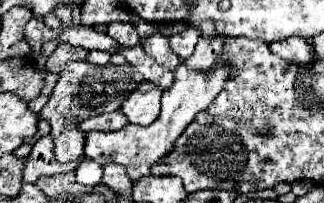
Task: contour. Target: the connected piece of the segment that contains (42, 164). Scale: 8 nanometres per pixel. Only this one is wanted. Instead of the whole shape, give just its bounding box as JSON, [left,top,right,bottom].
[23,136,87,182]

